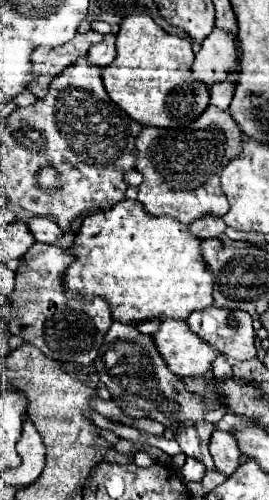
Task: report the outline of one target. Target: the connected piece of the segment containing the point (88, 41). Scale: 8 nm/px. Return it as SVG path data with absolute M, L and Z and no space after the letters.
M86 32L86 34L76 34L70 42L56 46L56 48L38 48L34 50L32 58L34 60L34 78L28 86L28 90L36 98L44 98L48 92L50 80L60 74L64 68L74 64L80 56L88 52L88 48L96 42L102 42L102 34L98 32Z

